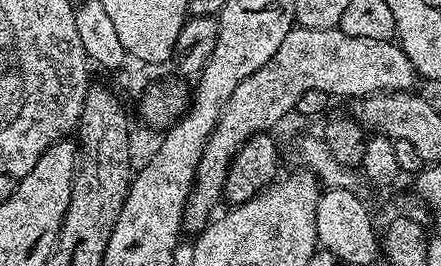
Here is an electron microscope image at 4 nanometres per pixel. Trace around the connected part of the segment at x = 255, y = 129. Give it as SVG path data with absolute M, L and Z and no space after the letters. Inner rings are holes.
M297 26L279 44L275 56L259 68L259 72L251 72L235 92L231 92L231 100L225 102L223 112L219 116L219 124L211 132L207 140L207 148L197 165L197 176L192 190L189 192L189 198L185 201L185 215L183 226L190 235L196 236L209 225L214 217L213 209L223 198L225 181L229 166L233 162L233 157L239 152L239 148L251 137L252 134L264 134L272 131L276 122L281 122L290 113L291 115L297 109L297 101L300 96L311 89L318 89L337 98L349 98L356 100L365 98L369 94L399 94L409 92L414 89L413 86L419 82L417 69L407 60L407 56L402 52L400 45L396 41L387 40L367 40L360 36L347 36L340 28L335 30L312 30L306 26Z

